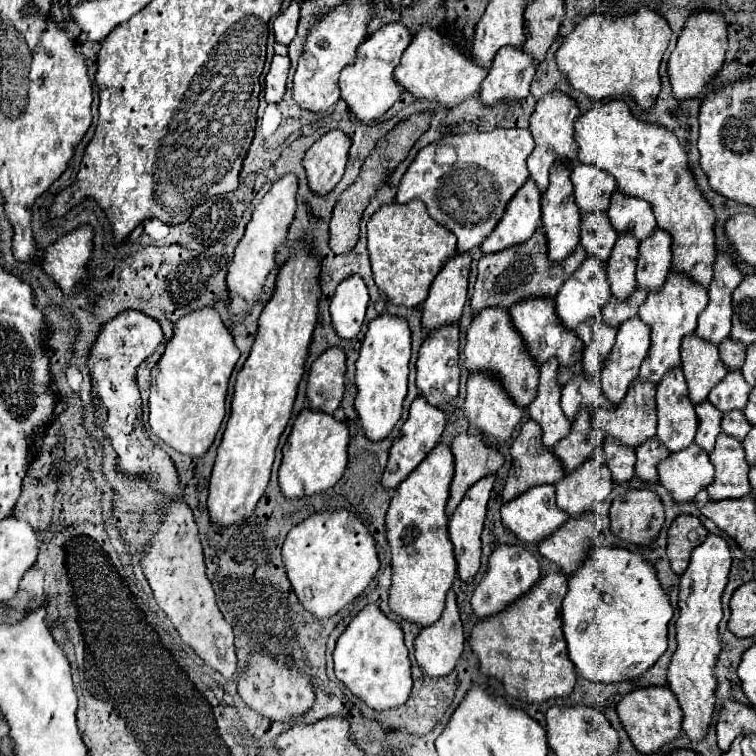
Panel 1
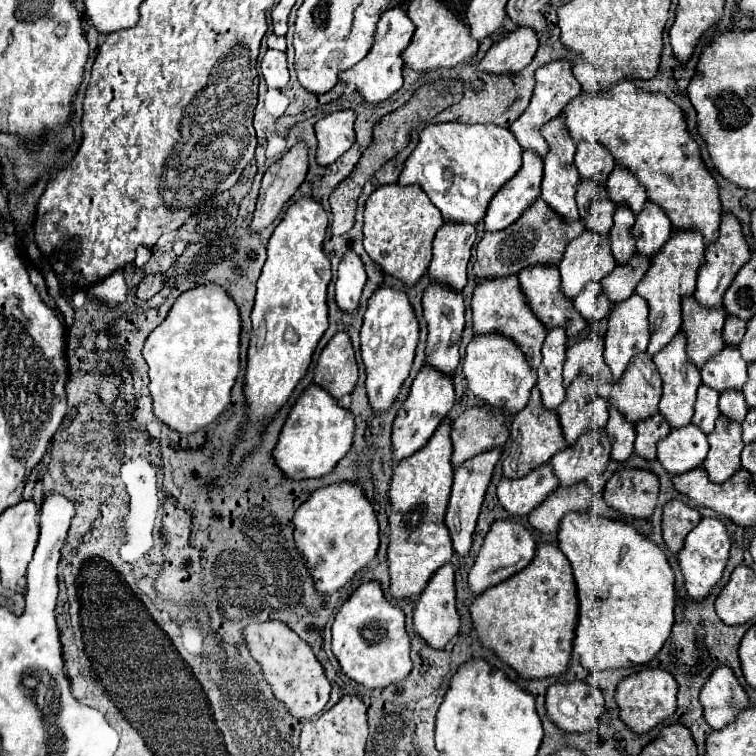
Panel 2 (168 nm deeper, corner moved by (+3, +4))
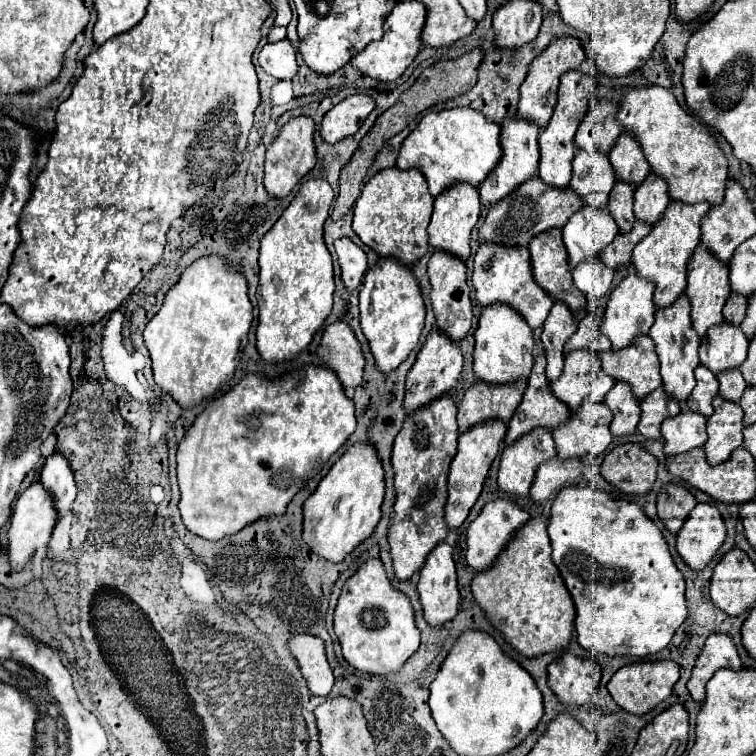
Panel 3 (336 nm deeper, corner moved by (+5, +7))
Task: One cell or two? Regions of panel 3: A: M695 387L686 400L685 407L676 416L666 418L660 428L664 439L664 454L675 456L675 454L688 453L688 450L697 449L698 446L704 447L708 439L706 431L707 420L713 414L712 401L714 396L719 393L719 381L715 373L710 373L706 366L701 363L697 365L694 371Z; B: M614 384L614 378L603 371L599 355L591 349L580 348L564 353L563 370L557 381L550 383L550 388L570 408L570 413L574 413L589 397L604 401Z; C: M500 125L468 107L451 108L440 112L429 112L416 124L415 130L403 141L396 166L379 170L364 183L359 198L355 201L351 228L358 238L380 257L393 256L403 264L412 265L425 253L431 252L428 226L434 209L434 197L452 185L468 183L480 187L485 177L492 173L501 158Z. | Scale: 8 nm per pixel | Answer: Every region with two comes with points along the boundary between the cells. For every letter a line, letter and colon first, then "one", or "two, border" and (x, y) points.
A: two, border (684, 407), (701, 413), (707, 419)
B: one
C: two, border (396, 167), (401, 169), (417, 168), (422, 173), (428, 192), (433, 197)

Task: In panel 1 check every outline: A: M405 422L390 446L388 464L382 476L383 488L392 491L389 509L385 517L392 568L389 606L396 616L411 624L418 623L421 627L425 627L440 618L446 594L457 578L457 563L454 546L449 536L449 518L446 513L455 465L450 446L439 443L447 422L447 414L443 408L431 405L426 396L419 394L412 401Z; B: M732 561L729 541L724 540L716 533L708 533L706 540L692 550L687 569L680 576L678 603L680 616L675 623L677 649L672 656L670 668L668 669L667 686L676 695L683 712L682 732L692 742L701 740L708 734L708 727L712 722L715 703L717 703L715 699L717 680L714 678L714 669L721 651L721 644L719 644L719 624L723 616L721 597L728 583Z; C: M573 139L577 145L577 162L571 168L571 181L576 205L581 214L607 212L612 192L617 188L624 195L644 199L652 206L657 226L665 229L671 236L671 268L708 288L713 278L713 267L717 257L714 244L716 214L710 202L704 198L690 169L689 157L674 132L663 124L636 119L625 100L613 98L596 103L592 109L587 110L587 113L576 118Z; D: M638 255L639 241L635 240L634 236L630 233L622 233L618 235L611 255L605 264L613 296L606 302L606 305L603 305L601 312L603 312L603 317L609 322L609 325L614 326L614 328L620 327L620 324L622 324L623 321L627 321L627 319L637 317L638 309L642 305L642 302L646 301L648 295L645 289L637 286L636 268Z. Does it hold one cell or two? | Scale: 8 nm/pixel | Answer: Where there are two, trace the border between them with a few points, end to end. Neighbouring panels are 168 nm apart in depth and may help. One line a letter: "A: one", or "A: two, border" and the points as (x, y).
A: two, border (438, 442), (415, 467), (393, 491)
B: one
C: two, border (577, 162), (590, 162), (603, 168), (613, 177), (617, 187)
D: two, border (637, 286), (624, 299), (612, 296)

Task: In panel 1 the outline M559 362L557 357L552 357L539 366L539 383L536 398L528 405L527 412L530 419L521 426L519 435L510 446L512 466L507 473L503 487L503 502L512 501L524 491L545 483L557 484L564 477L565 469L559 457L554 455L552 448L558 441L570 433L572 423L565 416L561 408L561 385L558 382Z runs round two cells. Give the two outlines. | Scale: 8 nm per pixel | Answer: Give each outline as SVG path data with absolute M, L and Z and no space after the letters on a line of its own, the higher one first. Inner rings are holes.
M552 357L539 366L539 383L536 398L528 405L531 419L542 428L542 442L553 448L570 433L572 423L561 408L561 385L558 382L559 362Z
M528 419L521 426L519 435L510 446L510 455L512 457L512 466L507 473L507 479L503 487L503 502L512 501L514 496L518 497L524 491L545 483L557 484L564 477L565 469L559 457L554 455L552 448L546 447L542 442L542 428L534 419Z

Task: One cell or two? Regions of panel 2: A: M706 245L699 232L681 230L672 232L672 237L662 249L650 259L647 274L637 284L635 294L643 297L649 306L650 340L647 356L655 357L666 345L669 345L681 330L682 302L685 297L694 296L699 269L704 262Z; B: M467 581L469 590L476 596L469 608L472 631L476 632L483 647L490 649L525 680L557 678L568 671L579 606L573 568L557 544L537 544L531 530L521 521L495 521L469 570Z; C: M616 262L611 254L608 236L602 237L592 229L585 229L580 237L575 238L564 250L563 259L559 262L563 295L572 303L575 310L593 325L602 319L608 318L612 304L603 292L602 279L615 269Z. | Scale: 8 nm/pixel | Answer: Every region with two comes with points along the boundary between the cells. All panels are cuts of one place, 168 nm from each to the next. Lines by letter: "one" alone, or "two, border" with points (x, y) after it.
A: one
B: two, border (538, 544), (530, 563), (521, 571), (512, 574), (476, 596)
C: two, border (601, 282), (599, 280), (590, 282), (572, 302)

